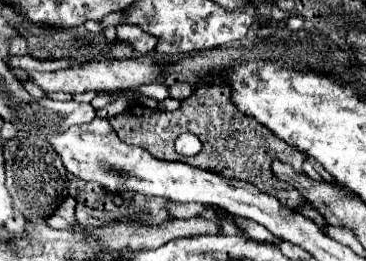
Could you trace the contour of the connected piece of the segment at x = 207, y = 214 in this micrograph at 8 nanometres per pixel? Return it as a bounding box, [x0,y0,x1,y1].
[200,206,236,228]

